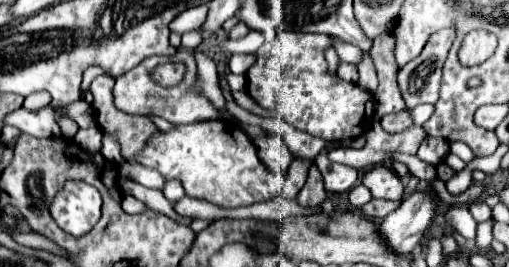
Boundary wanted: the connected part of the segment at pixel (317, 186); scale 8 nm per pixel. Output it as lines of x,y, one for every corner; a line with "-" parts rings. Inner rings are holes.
312,167
310,173
308,173
306,185
298,191
298,197
296,197
298,205
314,209
316,205
320,205
326,199
326,191
324,191
324,187
320,183
320,177
322,177
322,173
316,167

